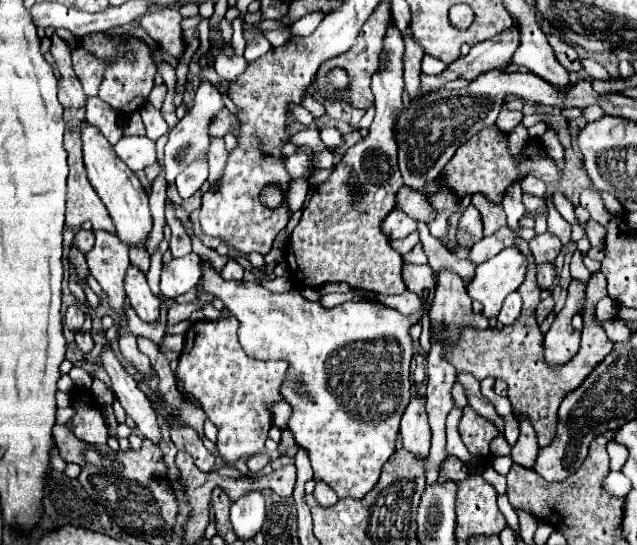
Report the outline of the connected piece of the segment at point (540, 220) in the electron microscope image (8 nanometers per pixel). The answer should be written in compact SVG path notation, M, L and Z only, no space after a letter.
M523 194L523 204L525 204L527 212L531 212L535 216L535 232L543 234L547 230L547 202L545 202L545 198Z

